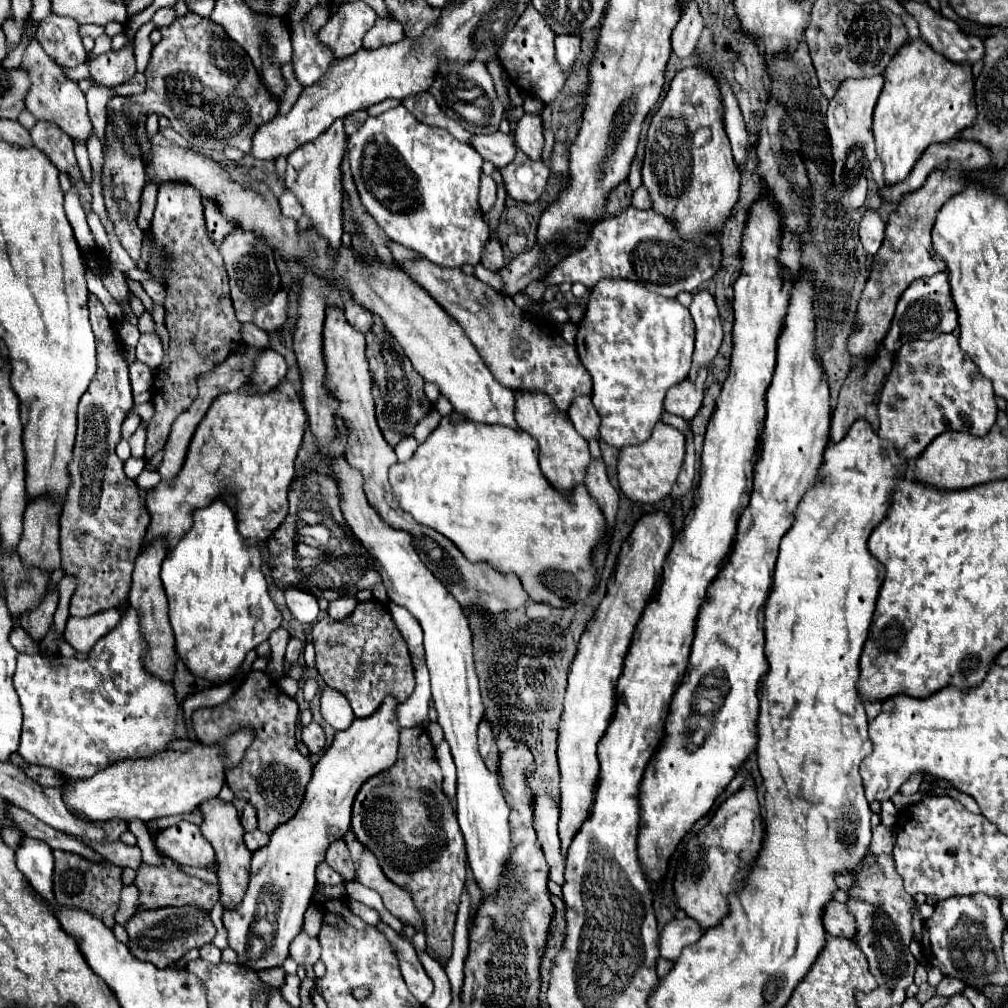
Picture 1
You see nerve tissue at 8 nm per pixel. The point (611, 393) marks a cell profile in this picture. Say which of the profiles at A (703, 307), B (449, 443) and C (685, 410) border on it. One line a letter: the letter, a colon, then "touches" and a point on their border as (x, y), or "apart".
A: touches (694, 340)
B: apart
C: touches (669, 389)

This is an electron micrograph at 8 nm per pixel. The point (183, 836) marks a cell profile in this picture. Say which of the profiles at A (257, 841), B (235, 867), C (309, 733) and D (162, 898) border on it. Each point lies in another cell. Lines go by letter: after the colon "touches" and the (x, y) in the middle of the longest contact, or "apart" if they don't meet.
A: apart
B: touches (208, 841)
C: apart
D: touches (171, 860)

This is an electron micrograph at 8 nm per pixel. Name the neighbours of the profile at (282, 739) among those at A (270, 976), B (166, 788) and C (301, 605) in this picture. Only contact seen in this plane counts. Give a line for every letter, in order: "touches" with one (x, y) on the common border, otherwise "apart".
A: apart
B: touches (226, 739)
C: apart

